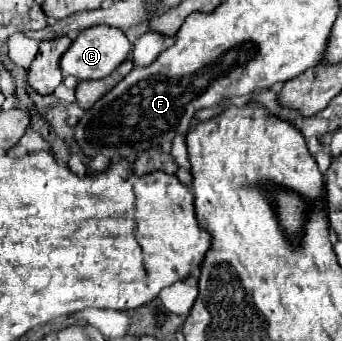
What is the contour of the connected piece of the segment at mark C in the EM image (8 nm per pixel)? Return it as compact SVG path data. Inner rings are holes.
M96 25L94 29L84 29L70 49L62 55L60 67L64 75L74 75L78 81L88 81L88 79L102 79L108 77L118 65L122 65L128 55L130 55L130 41L126 39L124 31L118 27L110 25Z

